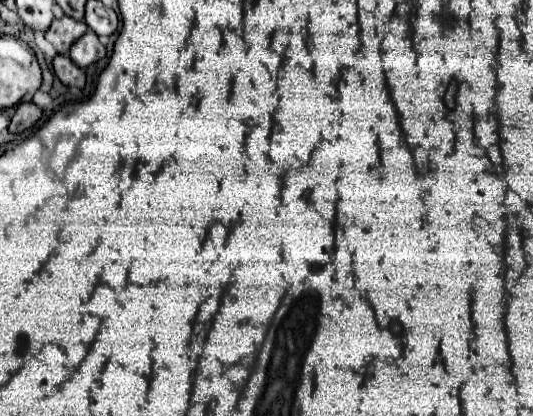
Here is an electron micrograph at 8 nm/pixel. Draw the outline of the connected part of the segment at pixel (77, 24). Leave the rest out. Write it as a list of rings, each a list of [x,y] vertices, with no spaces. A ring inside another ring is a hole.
[[[61,17],[61,19],[53,19],[49,31],[45,33],[47,41],[55,47],[55,51],[59,55],[67,55],[69,53],[69,47],[81,37],[87,33],[87,25],[83,21],[75,21],[71,17]]]

